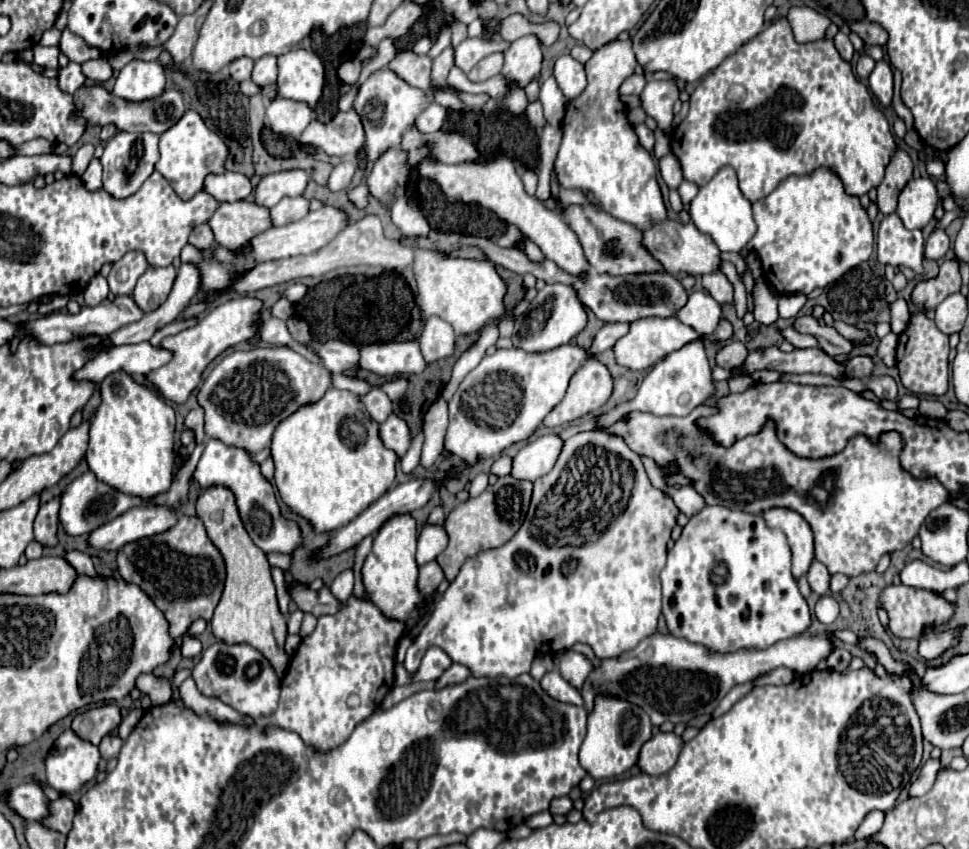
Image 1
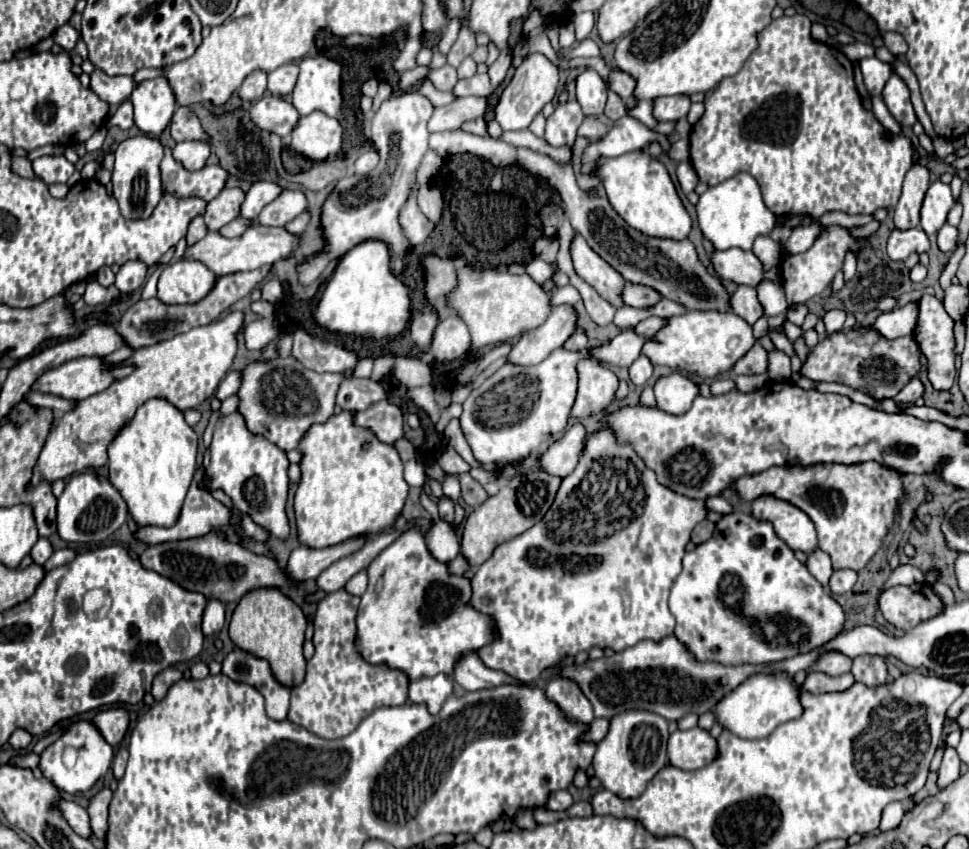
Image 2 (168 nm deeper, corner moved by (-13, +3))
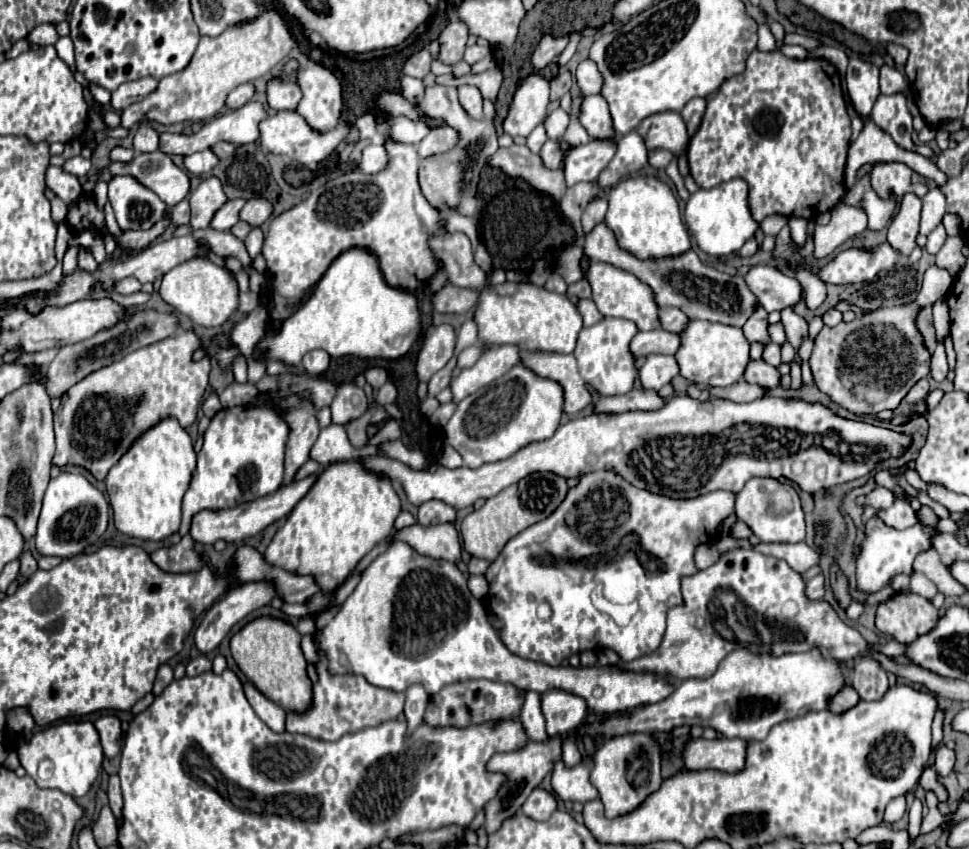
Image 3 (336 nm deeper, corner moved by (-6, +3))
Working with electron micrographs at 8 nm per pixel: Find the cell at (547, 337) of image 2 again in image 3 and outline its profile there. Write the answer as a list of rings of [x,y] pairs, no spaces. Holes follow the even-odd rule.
[[[517,345],[491,347],[477,359],[477,363],[473,367],[463,369],[461,375],[451,381],[453,403],[459,403],[469,393],[475,393],[477,389],[499,379],[517,363],[519,363],[519,347]]]

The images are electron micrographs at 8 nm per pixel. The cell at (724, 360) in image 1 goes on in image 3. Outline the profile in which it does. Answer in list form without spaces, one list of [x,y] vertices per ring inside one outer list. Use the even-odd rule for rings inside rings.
[[[761,359],[761,361],[751,361],[749,363],[743,379],[749,381],[749,383],[755,383],[759,387],[763,387],[765,391],[773,391],[773,389],[779,387],[781,375],[779,375],[779,371],[773,365],[769,365],[769,363],[765,363]]]

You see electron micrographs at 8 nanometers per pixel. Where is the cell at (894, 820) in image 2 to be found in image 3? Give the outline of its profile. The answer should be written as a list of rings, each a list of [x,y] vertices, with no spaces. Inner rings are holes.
[[[901,795],[901,797],[895,797],[889,805],[887,805],[887,809],[885,809],[885,823],[895,823],[895,821],[899,821],[901,817],[903,817],[903,813],[905,813],[905,809],[907,809],[907,803],[905,803],[905,795]]]

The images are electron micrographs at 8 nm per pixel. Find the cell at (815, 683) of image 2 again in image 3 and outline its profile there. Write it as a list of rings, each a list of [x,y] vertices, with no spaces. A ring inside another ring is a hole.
[[[847,685],[847,687],[843,687],[833,699],[831,699],[831,705],[829,705],[829,711],[831,713],[837,713],[837,715],[841,715],[841,713],[845,713],[845,711],[849,711],[853,705],[857,705],[857,701],[859,701],[861,697],[859,697],[859,693],[851,687],[851,685]]]

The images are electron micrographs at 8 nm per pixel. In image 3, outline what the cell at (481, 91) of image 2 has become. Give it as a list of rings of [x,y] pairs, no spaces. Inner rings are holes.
[[[461,85],[459,87],[459,101],[461,107],[473,117],[473,119],[483,119],[483,99],[477,87],[471,85]]]

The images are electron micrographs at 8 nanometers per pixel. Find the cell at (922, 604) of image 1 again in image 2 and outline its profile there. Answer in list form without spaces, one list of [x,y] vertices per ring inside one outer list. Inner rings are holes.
[[[928,583],[890,587],[880,595],[880,611],[896,629],[908,631],[918,623],[936,617],[944,609],[940,597]]]

